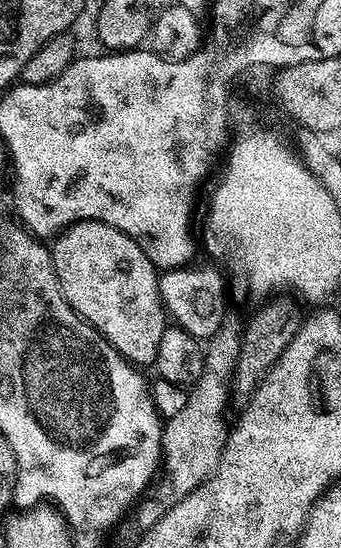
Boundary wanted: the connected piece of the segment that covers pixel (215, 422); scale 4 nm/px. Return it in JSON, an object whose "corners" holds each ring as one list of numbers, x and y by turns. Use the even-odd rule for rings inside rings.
{"corners":[[229,326,221,327,209,338,204,348,202,372,189,389,184,410,165,421,162,430,164,475,161,477,162,485,158,488,158,500,143,499,137,509,143,529,152,527,166,513,169,505,180,502,185,496,192,494,192,490,196,490,196,486,204,483,216,470,228,435,226,403,229,405,232,400,234,363,238,357,239,339,239,329]]}

